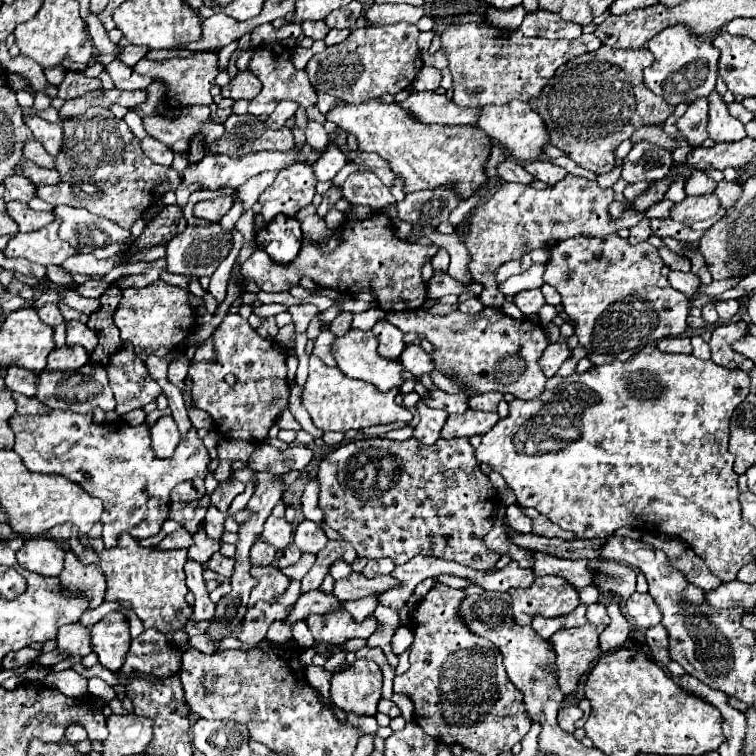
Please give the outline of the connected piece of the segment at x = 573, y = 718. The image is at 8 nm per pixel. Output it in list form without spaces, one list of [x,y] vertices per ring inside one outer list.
[[[576,705],[564,707],[564,709],[560,709],[560,713],[558,713],[558,725],[560,725],[564,731],[572,733],[572,731],[574,731],[574,723],[576,723],[580,717],[582,717],[582,709],[580,709],[580,707],[576,707]]]

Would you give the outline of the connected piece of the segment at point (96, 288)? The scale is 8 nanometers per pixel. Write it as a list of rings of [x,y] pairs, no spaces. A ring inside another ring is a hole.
[[[90,279],[90,281],[84,281],[84,283],[80,283],[78,287],[76,287],[76,291],[82,295],[82,297],[88,297],[88,299],[98,299],[104,291],[106,291],[106,287],[108,287],[110,283],[106,283],[106,281],[96,281],[96,279]]]

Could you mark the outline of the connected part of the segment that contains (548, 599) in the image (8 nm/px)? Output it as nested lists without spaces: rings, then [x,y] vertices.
[[[538,577],[528,589],[508,591],[514,603],[514,619],[530,625],[534,615],[562,617],[580,605],[578,591],[558,577]]]

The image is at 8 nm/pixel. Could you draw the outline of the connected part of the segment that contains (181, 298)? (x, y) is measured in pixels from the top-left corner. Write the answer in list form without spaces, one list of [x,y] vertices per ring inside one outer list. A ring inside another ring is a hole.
[[[158,279],[144,289],[124,289],[122,293],[122,303],[114,313],[114,323],[120,329],[122,341],[130,341],[142,359],[150,353],[164,357],[174,347],[178,347],[178,343],[184,341],[196,327],[196,315],[188,305],[188,291],[180,287]]]

